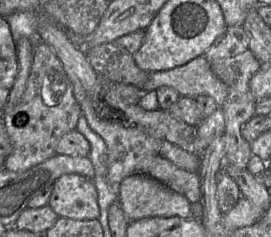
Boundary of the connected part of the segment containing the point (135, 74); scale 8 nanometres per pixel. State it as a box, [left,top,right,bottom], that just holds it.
[84,30,150,88]

